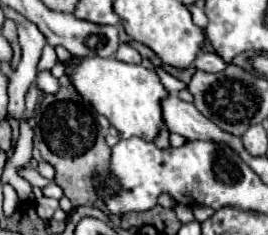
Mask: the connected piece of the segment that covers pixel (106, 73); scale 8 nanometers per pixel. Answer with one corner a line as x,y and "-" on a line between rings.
55,47
57,61
65,65
65,73
77,93
85,97
85,101
99,113
109,119
109,123
121,133
123,139
141,137
145,141
153,141
163,123
161,115
161,99
167,97
167,89
161,85
155,71
145,69
143,65
129,65
115,57
77,57
71,55
65,47

